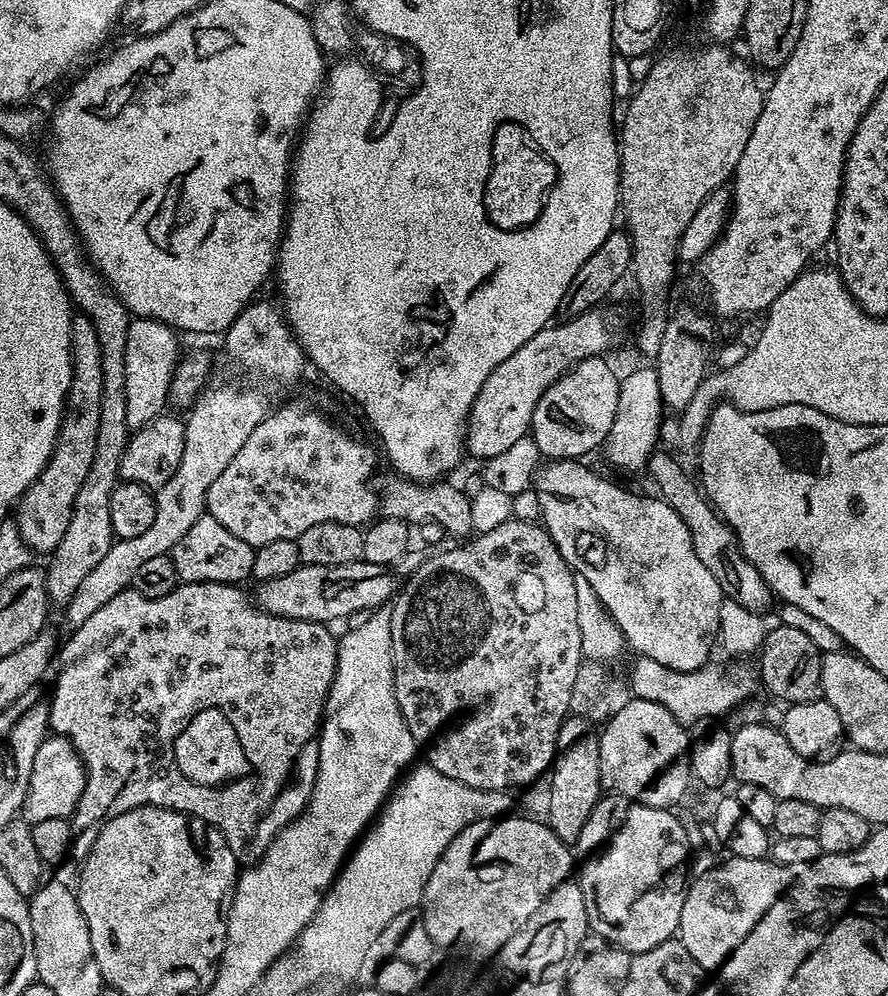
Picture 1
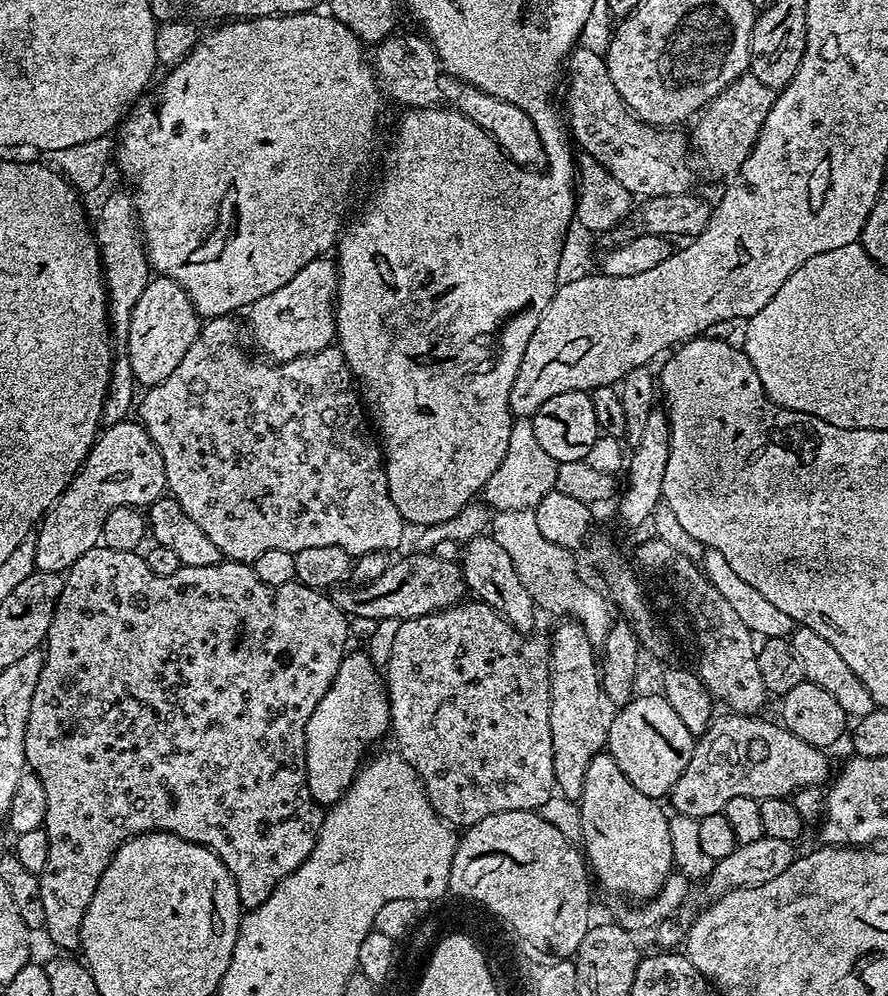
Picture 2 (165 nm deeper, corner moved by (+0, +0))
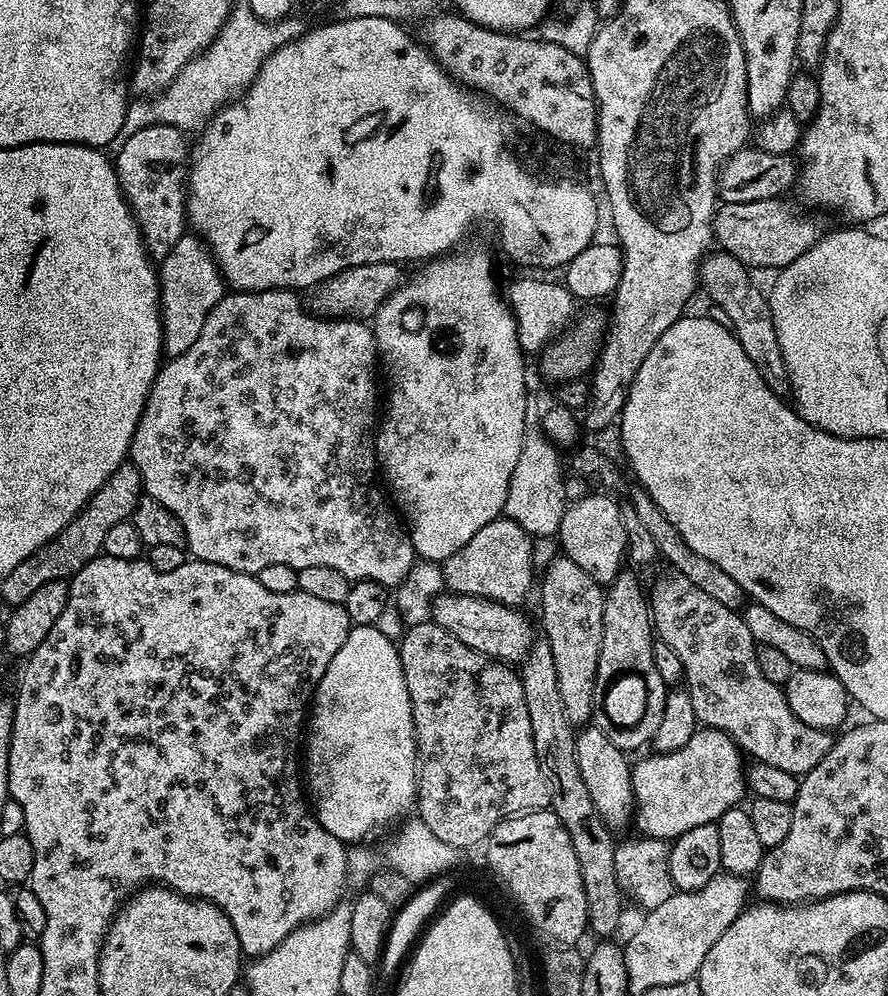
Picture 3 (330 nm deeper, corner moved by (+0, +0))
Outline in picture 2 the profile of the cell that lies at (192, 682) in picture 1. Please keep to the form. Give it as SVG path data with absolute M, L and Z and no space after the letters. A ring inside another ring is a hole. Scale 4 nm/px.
M103 546L86 550L86 554L82 554L82 558L78 558L78 562L74 562L74 566L69 568L64 576L62 594L58 598L56 613L50 622L46 647L43 649L44 665L42 666L42 674L38 678L38 690L34 690L34 702L30 702L30 718L26 722L26 758L24 759L25 765L35 772L36 777L42 782L42 790L46 790L46 814L44 815L43 829L44 833L50 838L50 855L46 858L46 866L38 875L40 877L42 906L46 909L43 931L48 932L49 938L60 947L60 950L79 949L82 918L90 906L90 898L94 898L94 890L98 886L106 866L110 866L112 856L122 847L125 840L130 839L132 836L138 836L141 832L173 832L190 842L210 848L214 854L218 854L218 858L222 858L222 862L230 870L230 874L238 886L241 905L248 910L259 908L261 904L264 904L266 898L270 898L270 894L282 882L282 878L286 878L291 872L298 870L298 866L302 866L302 862L306 862L306 858L310 858L310 852L314 850L316 839L320 833L322 808L310 794L310 786L308 785L306 762L304 761L306 722L310 722L310 714L314 714L314 706L318 706L318 702L322 702L322 694L326 694L326 690L330 690L330 682L334 682L334 674L338 674L338 666L344 660L346 649L349 647L349 645L347 646L348 623L350 623L349 617L333 602L331 595L325 594L319 588L311 588L305 584L295 582L286 586L266 586L266 582L258 582L252 565L248 562L181 566L174 574L159 576L154 574L154 570L150 570L150 566L145 562L139 551L110 550Z

